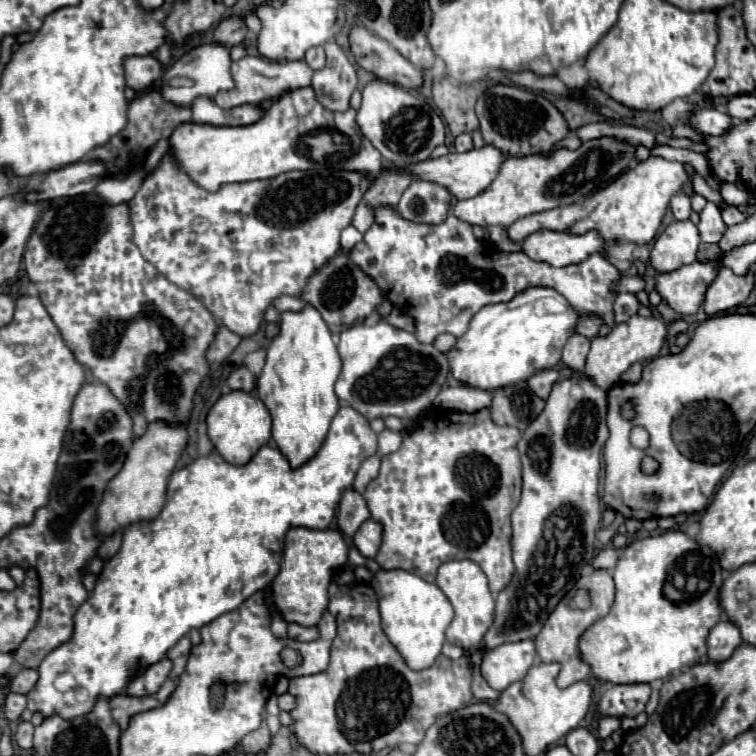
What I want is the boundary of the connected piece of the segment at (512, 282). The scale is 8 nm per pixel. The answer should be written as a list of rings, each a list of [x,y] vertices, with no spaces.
[[[377,208],[375,224],[349,252],[349,258],[377,282],[383,296],[397,310],[407,312],[415,320],[415,336],[423,344],[433,344],[441,334],[461,336],[473,314],[483,306],[509,302],[533,286],[553,288],[565,296],[579,316],[599,316],[609,328],[615,326],[613,302],[621,272],[599,252],[579,264],[553,268],[545,262],[529,260],[523,252],[507,254],[491,244],[477,242],[471,226],[455,216],[447,216],[439,226],[431,226],[413,224],[391,208]]]

